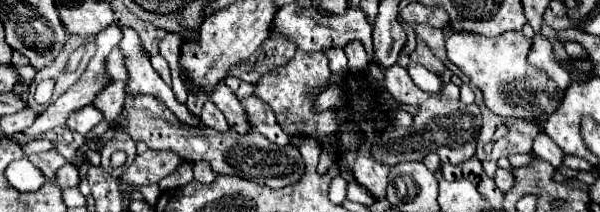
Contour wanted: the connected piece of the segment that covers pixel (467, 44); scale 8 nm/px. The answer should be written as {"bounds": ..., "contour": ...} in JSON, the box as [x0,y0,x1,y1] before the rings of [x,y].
{"bounds":[445,33,557,121],"contour":[[[449,33],[445,37],[447,47],[447,59],[455,63],[481,91],[485,97],[485,105],[503,117],[517,117],[525,121],[535,121],[541,113],[553,113],[557,109],[557,103],[553,99],[553,93],[557,91],[557,85],[547,79],[547,75],[527,63],[527,53],[531,49],[531,39],[525,39],[521,33],[503,33],[497,37],[481,37],[477,33]]]}

